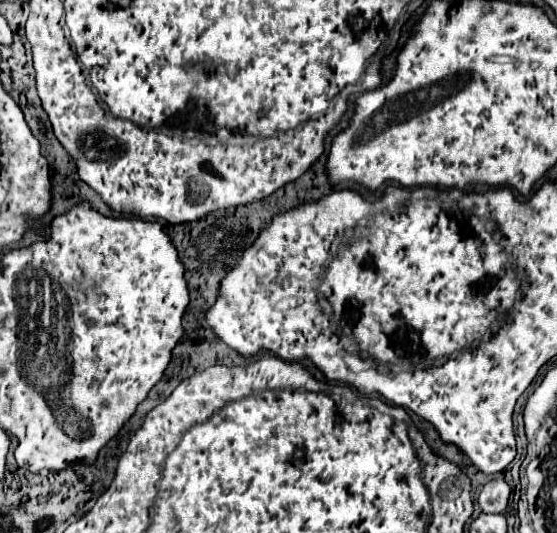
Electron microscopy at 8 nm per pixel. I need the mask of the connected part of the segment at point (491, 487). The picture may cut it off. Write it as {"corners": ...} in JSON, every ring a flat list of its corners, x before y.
{"corners":[[503,478,491,480,483,486,483,490,479,494,479,506,487,514,505,512,507,504,509,504,509,494,511,494,511,488]]}

